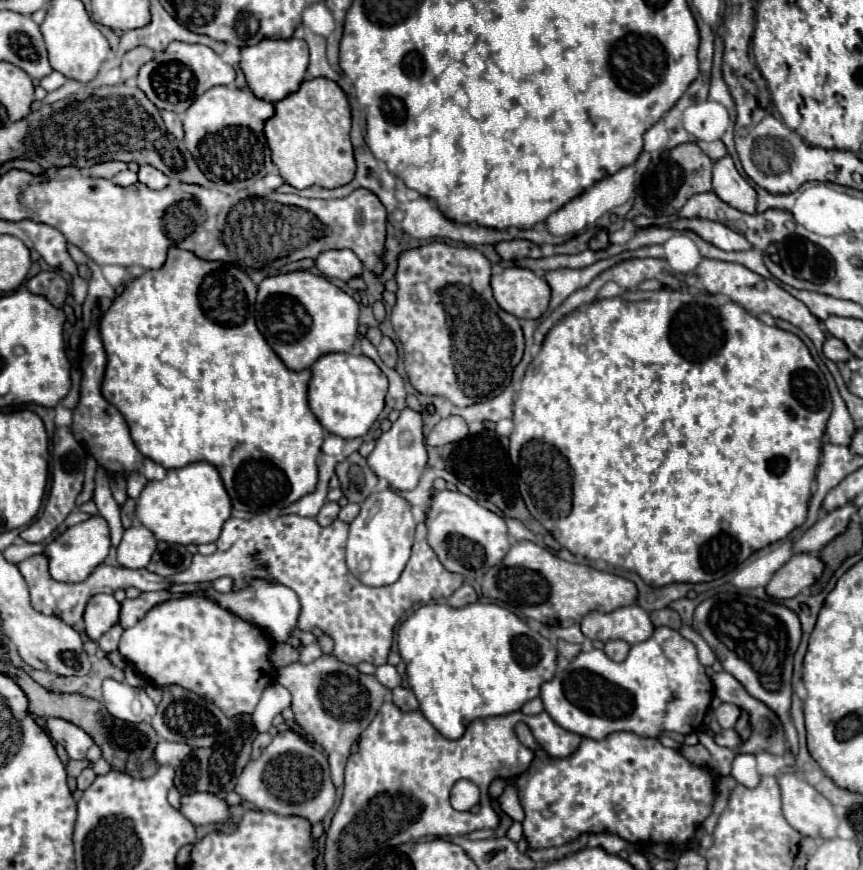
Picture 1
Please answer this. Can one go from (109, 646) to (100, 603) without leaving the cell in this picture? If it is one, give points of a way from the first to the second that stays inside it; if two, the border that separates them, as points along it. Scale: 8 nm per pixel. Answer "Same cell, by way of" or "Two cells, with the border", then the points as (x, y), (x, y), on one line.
Two cells, with the border (96, 643), (99, 641), (99, 638), (103, 636), (103, 634), (106, 634), (112, 627), (118, 625)

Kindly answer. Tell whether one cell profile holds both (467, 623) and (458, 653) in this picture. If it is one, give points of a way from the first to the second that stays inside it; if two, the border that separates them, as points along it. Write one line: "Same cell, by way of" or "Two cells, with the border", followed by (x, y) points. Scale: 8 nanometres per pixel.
Same cell, by way of (467, 653)

